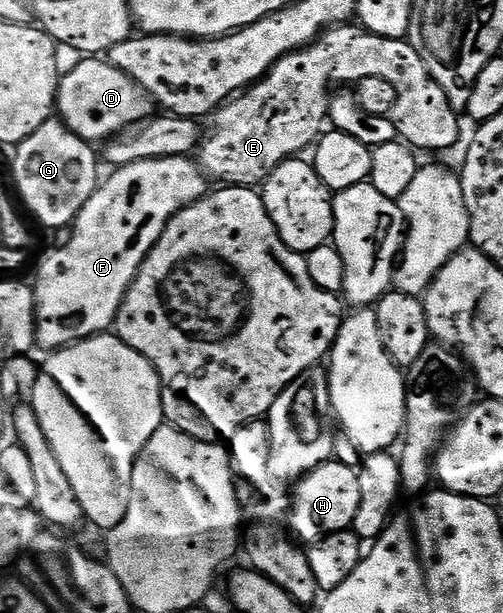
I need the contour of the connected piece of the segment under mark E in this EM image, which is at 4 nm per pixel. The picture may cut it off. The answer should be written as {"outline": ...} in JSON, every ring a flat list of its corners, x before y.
{"outline":[[343,25,326,30,302,50,283,56,248,90,213,111,195,154,210,179,218,178,218,183,231,186,260,187,279,164,298,157,300,150,308,151,316,143,321,125,326,125,329,117,333,82,355,84,367,76,379,76,395,88,397,99,391,117,398,139,406,146,417,152,449,150,460,140,459,111,451,108,447,92,439,88,411,43,368,32,356,34,349,29]]}

